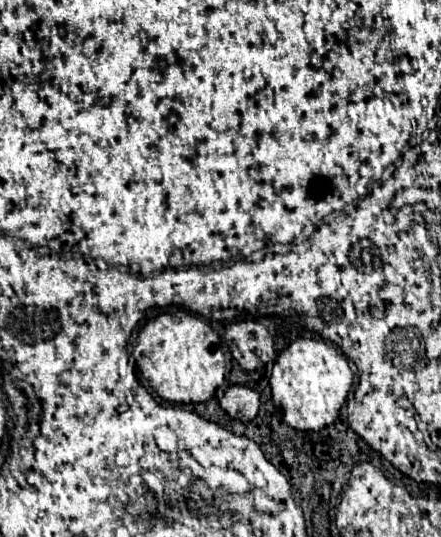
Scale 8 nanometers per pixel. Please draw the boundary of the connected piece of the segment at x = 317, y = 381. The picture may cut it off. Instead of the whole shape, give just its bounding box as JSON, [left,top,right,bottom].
[269,339,355,431]

